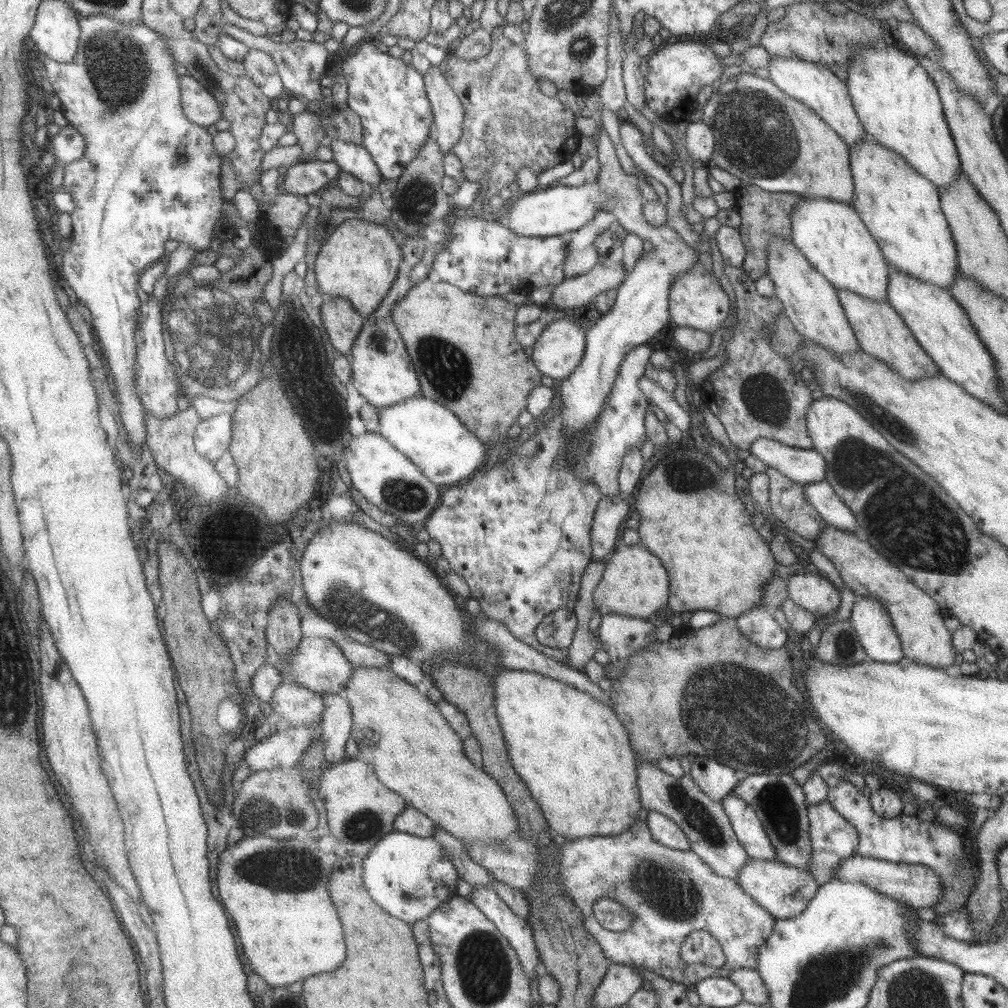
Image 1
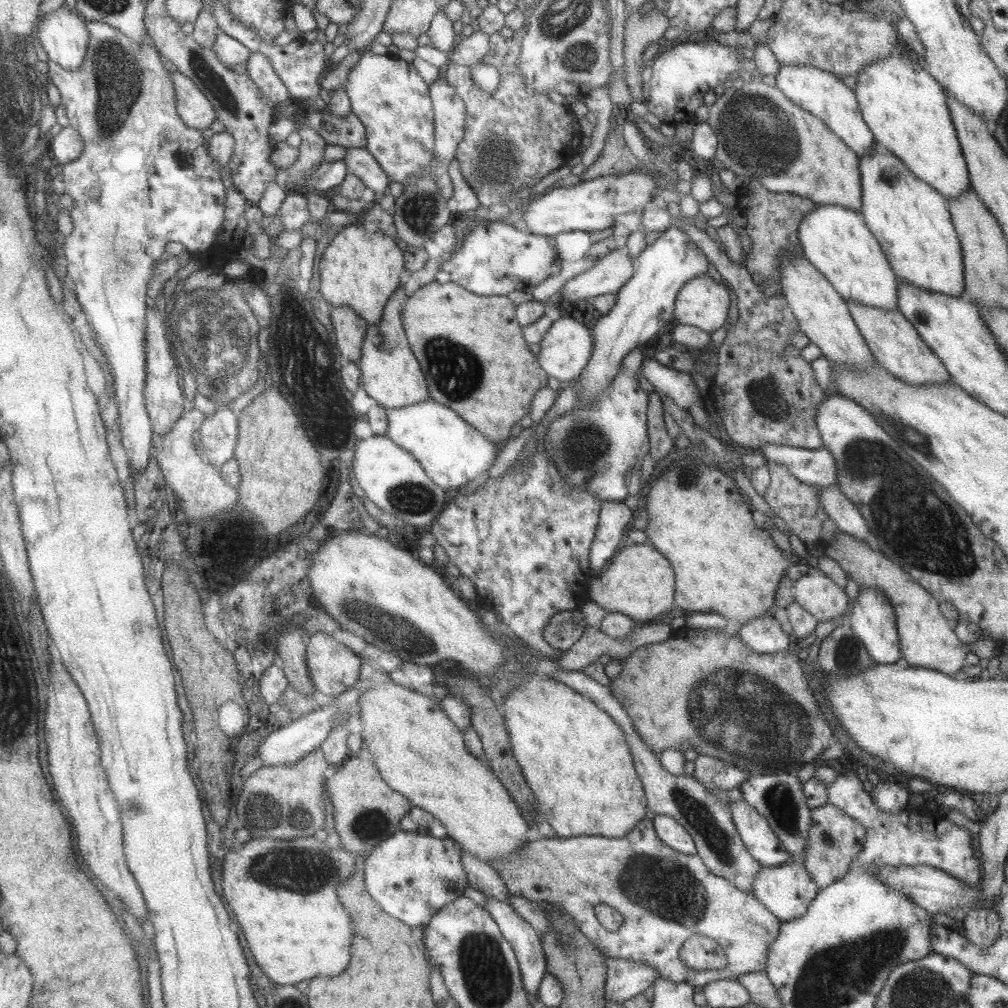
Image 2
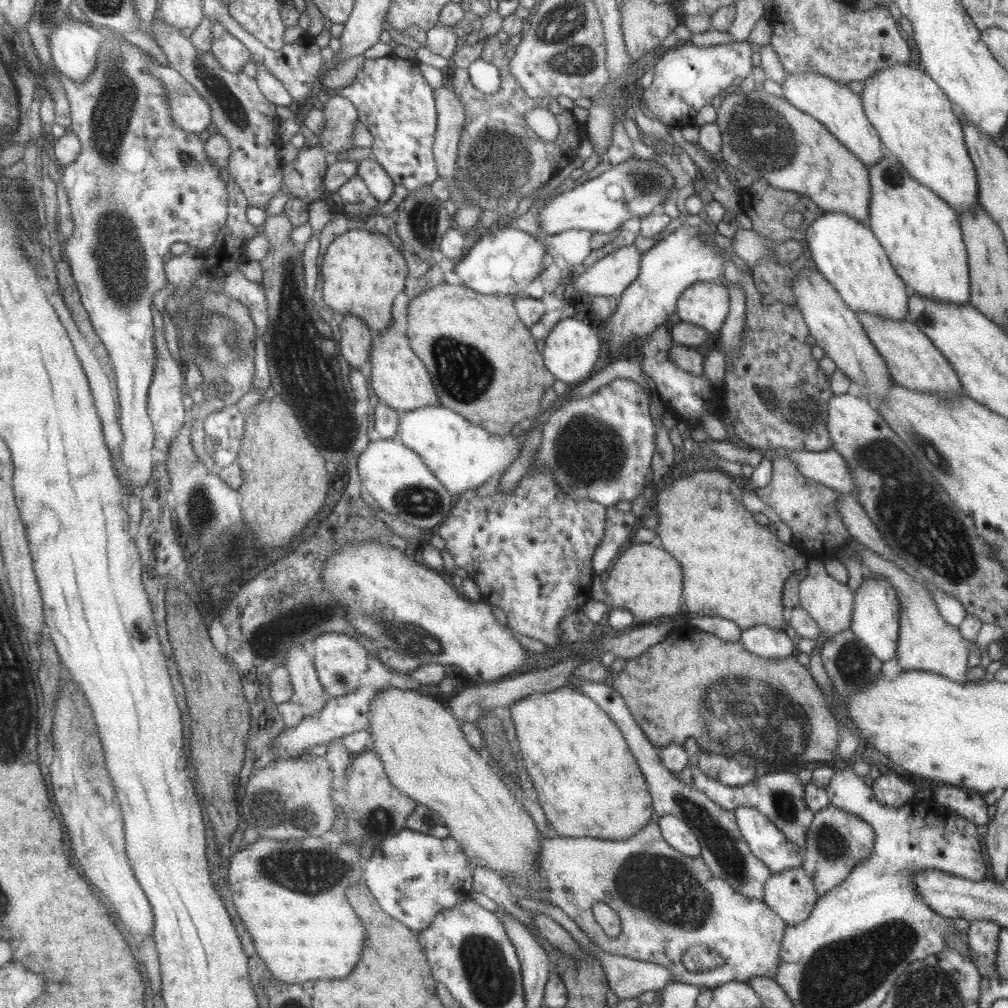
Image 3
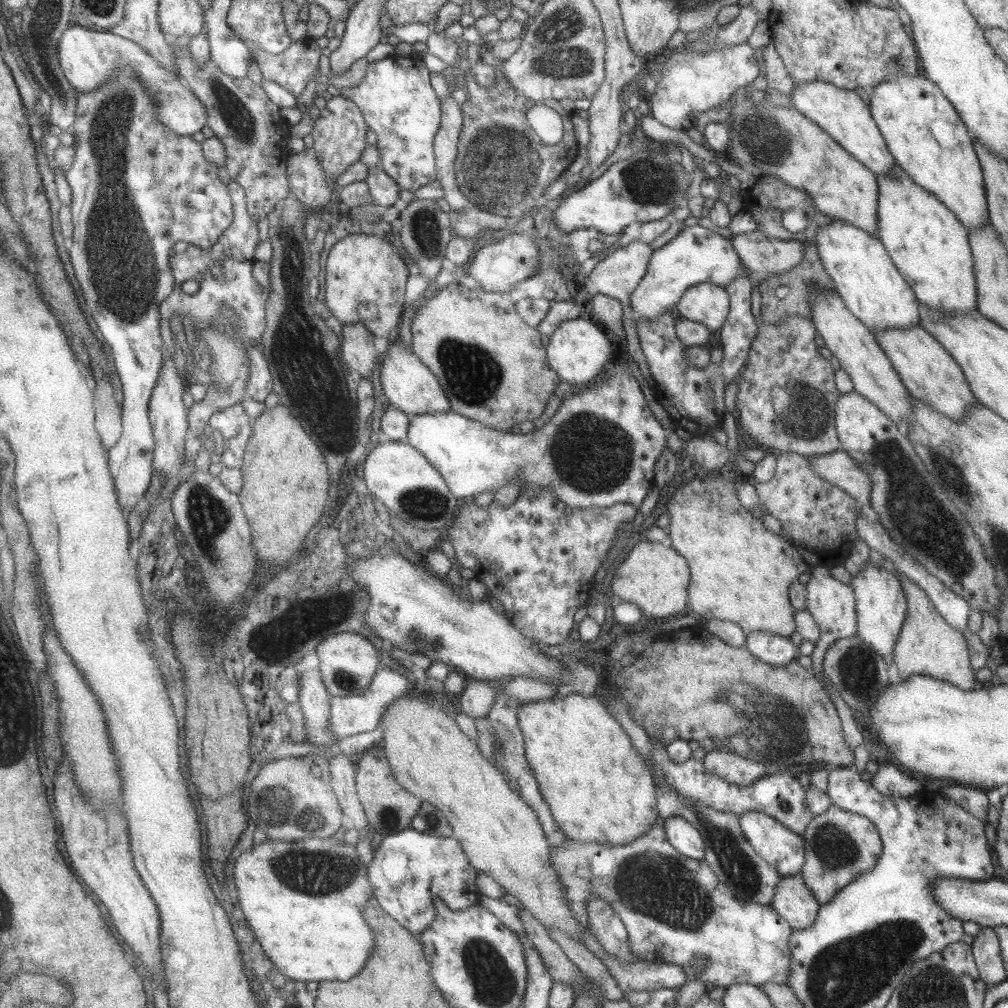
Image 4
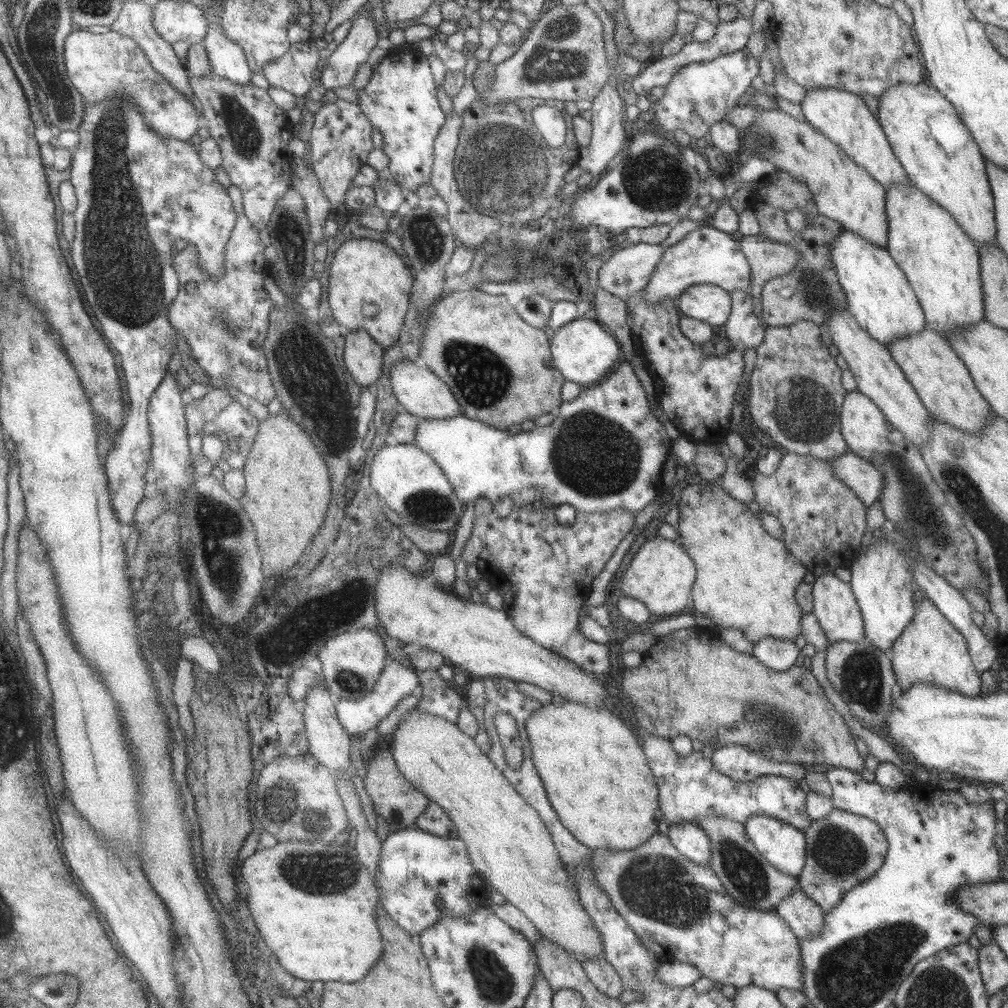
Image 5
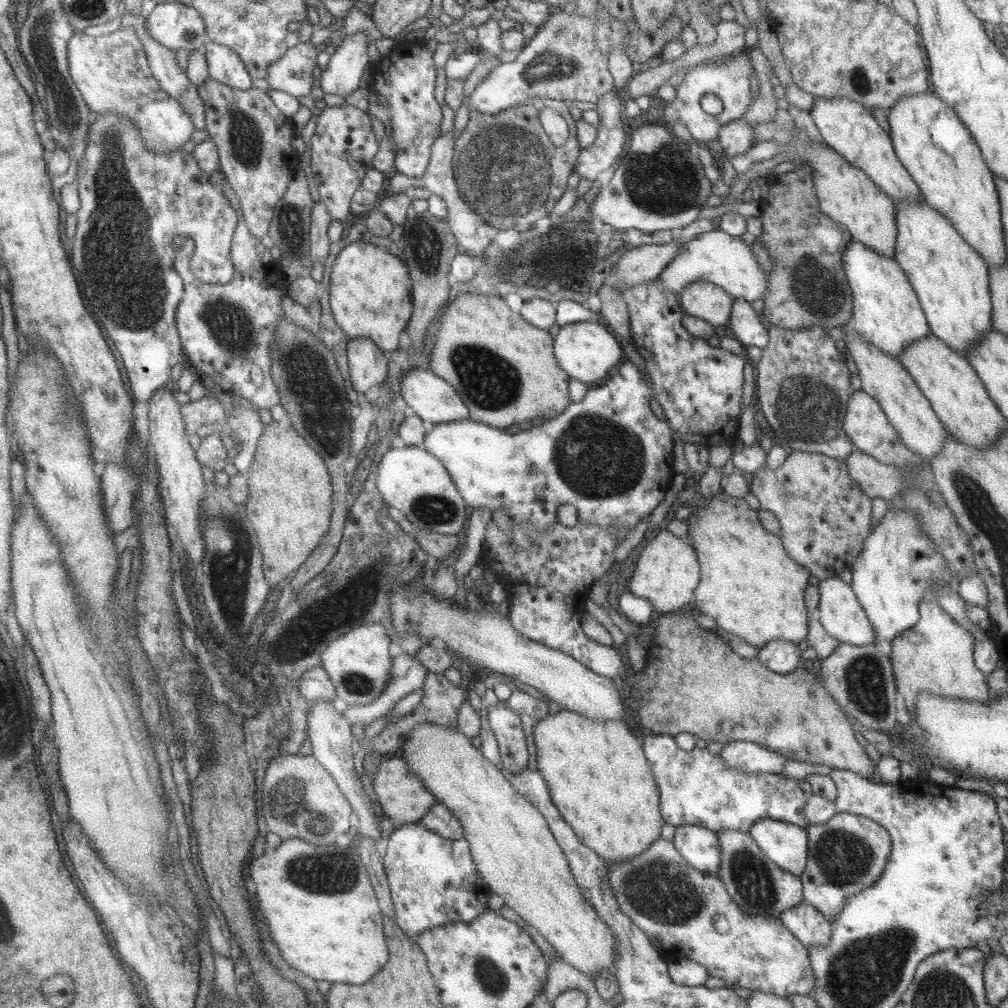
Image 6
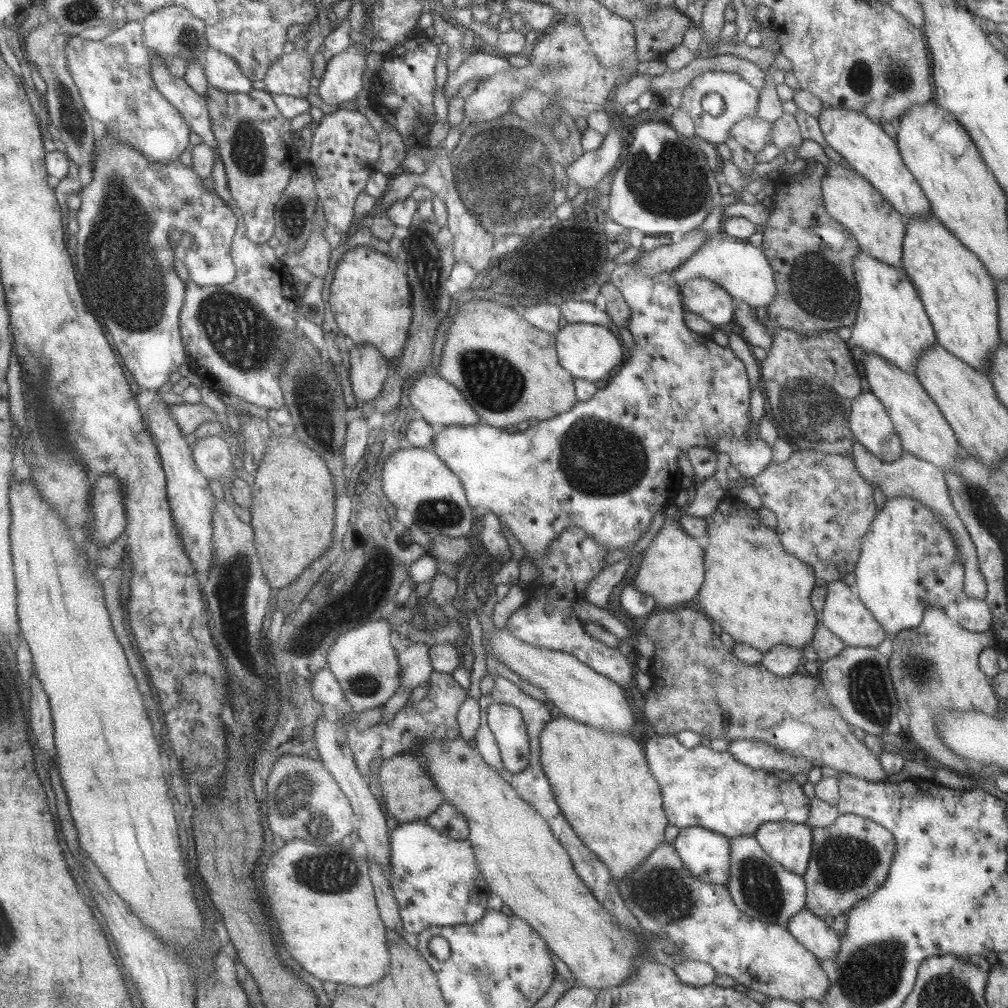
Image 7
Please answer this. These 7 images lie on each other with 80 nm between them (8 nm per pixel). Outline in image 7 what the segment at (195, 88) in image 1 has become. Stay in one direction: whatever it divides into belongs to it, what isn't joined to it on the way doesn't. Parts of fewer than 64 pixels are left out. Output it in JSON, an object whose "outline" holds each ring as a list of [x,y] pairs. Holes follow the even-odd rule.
{"outline":[[[133,18],[112,33],[105,40],[75,36],[65,49],[68,69],[80,88],[89,115],[107,126],[120,141],[133,145],[151,160],[168,163],[178,159],[190,145],[192,126],[157,88],[152,75],[153,55],[145,46],[142,18]]]}

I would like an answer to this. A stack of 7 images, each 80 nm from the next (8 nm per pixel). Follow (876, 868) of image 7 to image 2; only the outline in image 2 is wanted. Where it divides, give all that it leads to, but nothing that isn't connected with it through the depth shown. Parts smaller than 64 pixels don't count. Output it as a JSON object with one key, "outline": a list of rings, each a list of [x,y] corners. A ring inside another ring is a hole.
{"outline":[[[827,802],[810,809],[810,819],[803,863],[805,870],[820,889],[836,882],[848,871],[850,863],[855,860],[863,846],[864,828],[856,820],[849,818],[844,812]]]}

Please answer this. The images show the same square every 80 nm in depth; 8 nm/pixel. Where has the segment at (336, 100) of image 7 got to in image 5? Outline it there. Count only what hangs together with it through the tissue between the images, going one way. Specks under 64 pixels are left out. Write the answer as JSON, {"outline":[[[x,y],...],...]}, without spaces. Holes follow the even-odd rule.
{"outline":[[[363,9],[355,18],[345,42],[332,52],[328,65],[321,70],[321,84],[327,89],[348,86],[355,78],[359,66],[367,62],[371,50],[379,42],[378,23],[368,10]]]}

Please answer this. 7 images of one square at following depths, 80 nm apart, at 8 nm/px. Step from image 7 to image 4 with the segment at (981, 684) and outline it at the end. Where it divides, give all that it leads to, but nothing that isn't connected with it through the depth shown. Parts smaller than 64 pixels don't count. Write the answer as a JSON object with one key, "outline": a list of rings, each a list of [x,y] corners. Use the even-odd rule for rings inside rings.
{"outline":[[[897,573],[896,577],[905,593],[906,609],[890,660],[895,662],[900,678],[927,675],[954,684],[963,690],[976,688],[977,682],[974,679],[974,670],[970,667],[964,634],[941,618],[933,603],[917,584],[913,584],[904,574]]]}

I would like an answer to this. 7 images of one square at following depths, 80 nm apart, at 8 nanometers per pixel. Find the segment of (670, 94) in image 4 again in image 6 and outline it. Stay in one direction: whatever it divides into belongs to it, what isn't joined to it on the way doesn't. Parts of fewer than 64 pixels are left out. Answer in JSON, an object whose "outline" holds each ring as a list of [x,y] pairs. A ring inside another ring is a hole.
{"outline":[[[739,54],[725,58],[722,63],[694,66],[674,86],[675,98],[667,102],[667,106],[665,108],[663,107],[658,119],[671,126],[675,121],[681,121],[692,136],[693,142],[703,144],[709,140],[716,139],[717,129],[719,127],[727,124],[727,122],[739,120],[743,116],[743,112],[751,106],[755,97],[755,93],[750,88],[750,76],[752,72],[753,67],[751,61]],[[707,92],[712,92],[723,102],[721,114],[711,116],[711,114],[707,114],[707,112],[701,110],[699,101]]]}

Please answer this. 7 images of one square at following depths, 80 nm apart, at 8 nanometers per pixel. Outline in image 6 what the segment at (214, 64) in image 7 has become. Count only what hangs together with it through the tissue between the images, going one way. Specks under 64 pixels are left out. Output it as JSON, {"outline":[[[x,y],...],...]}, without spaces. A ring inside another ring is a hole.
{"outline":[[[210,41],[205,44],[203,52],[208,58],[211,79],[238,89],[253,88],[253,77],[245,61],[235,50]]]}

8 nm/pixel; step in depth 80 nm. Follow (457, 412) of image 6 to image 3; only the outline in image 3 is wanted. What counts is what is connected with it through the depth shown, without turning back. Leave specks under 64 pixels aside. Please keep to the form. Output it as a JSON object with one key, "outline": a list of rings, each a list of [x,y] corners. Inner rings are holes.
{"outline":[[[394,321],[384,331],[376,331],[376,335],[378,340],[373,341],[371,356],[373,370],[368,379],[380,400],[399,412],[441,405],[436,385],[433,386],[432,376],[429,376],[429,369],[413,350],[408,335],[397,332]]]}

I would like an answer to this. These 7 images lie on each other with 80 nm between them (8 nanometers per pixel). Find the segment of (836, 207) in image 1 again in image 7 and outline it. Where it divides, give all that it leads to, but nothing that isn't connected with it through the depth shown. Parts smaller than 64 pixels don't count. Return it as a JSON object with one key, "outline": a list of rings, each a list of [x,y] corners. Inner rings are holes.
{"outline":[[[861,251],[857,252],[852,267],[853,280],[857,285],[858,307],[845,347],[849,351],[854,346],[867,349],[902,371],[914,375],[916,358],[923,349],[928,349],[937,342],[921,299],[909,277],[902,268],[875,260]]]}

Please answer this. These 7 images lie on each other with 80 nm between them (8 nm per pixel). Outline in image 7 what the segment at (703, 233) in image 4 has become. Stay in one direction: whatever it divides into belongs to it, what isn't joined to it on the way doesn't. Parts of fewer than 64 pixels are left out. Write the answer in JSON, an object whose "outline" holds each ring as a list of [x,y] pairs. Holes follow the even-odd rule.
{"outline":[[[722,230],[713,233],[706,238],[706,241],[695,249],[695,252],[683,262],[670,271],[673,282],[680,287],[690,278],[706,278],[718,284],[735,301],[743,301],[751,308],[765,306],[773,300],[775,285],[773,271],[769,266],[769,261],[759,247],[752,246],[747,240],[725,234]]]}

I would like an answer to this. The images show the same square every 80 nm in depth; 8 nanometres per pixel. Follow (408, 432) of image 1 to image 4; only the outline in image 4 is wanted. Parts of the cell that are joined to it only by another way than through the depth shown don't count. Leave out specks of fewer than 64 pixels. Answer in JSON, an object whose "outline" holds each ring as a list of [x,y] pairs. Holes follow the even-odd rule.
{"outline":[[[618,372],[607,382],[595,385],[590,390],[587,390],[587,392],[581,392],[563,398],[553,416],[547,418],[547,423],[543,424],[538,430],[531,430],[525,434],[513,434],[509,431],[507,433],[499,432],[496,429],[489,428],[488,425],[481,424],[480,421],[469,420],[468,417],[461,416],[461,413],[449,410],[415,416],[413,422],[410,424],[411,428],[409,428],[408,442],[413,445],[413,447],[421,450],[421,453],[424,453],[425,457],[429,458],[429,461],[441,471],[441,475],[443,475],[449,486],[449,493],[453,494],[459,501],[462,501],[463,498],[468,496],[474,498],[480,493],[487,492],[487,490],[495,493],[495,491],[498,490],[499,487],[504,486],[506,482],[511,483],[517,480],[517,484],[519,484],[519,494],[532,484],[533,488],[549,490],[549,492],[553,494],[553,498],[562,500],[567,506],[573,508],[612,507],[617,502],[629,503],[634,507],[639,507],[647,492],[655,486],[653,483],[653,466],[655,466],[655,460],[657,460],[659,453],[663,452],[663,448],[665,448],[666,444],[666,441],[663,440],[664,432],[661,424],[653,418],[653,414],[649,411],[647,406],[637,381],[635,381],[632,376],[627,376],[625,372]]]}

